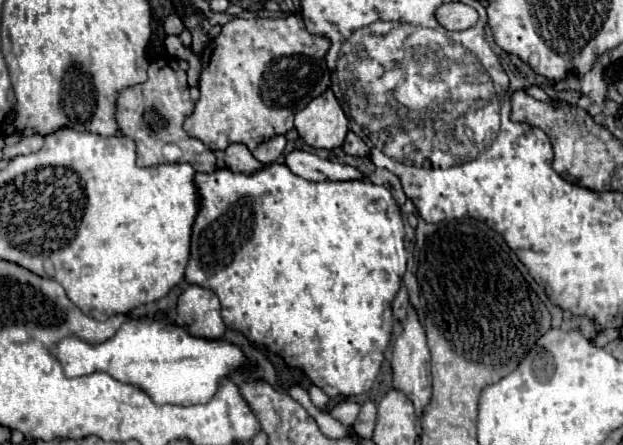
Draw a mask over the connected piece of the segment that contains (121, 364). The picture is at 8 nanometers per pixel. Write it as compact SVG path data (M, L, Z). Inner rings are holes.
M169 312L145 314L129 318L117 330L117 334L105 342L91 344L77 336L67 336L51 348L51 354L63 366L67 378L87 376L93 372L107 372L111 378L141 388L151 396L155 404L205 404L213 400L221 382L233 372L253 372L257 364L233 342L207 340L189 334L185 326L179 326Z

